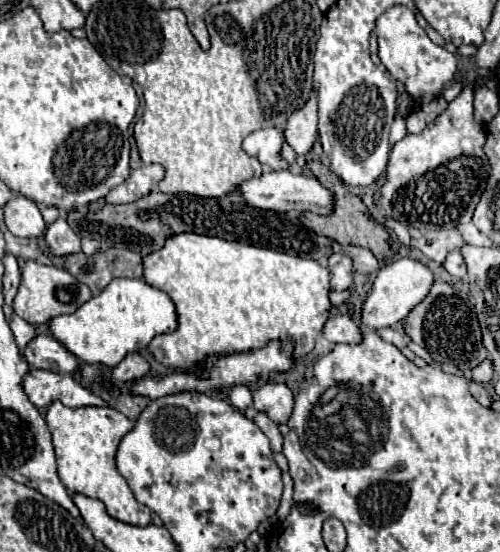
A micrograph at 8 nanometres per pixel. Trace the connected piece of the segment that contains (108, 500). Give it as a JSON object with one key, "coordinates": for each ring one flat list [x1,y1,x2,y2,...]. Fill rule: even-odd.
{"coordinates":[[54,401,46,413,46,425,54,441,58,477,70,493,80,493,90,499,104,503,110,517,124,521,128,525,146,527,150,525,152,511,138,503,124,481,116,471,116,449,122,437,132,431,132,423,126,415,112,407,64,407,60,401]]}

